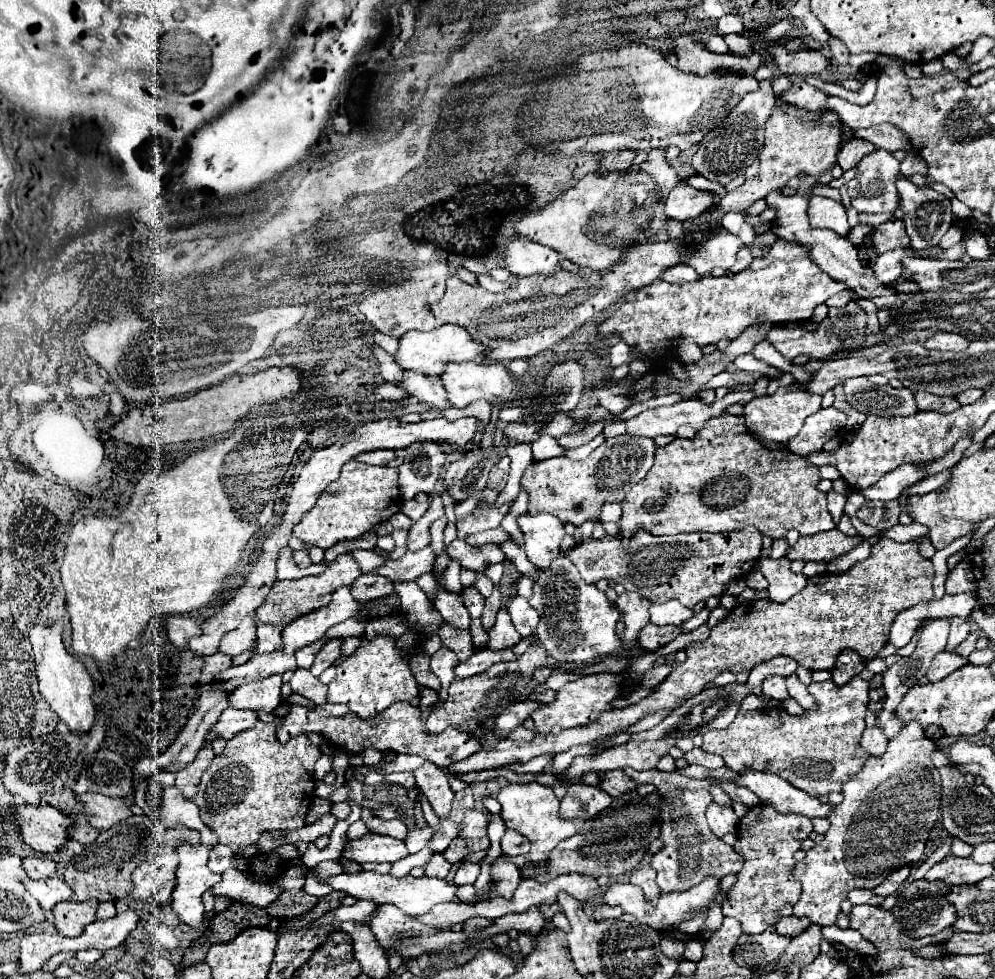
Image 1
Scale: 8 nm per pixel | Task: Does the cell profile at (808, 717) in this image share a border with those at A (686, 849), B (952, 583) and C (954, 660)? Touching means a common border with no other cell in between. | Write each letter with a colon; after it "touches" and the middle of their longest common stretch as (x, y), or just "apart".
A: apart
B: apart
C: apart

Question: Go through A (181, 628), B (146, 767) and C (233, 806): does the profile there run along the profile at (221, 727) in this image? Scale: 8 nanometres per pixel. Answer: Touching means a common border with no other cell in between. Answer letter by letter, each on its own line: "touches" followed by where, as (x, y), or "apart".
A: apart
B: touches (212, 725)
C: touches (242, 730)

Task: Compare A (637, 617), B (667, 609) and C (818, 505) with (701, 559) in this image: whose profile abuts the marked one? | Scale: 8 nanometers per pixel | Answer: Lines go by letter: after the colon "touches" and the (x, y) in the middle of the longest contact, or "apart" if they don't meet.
A: touches (640, 593)
B: touches (673, 599)
C: touches (696, 531)

